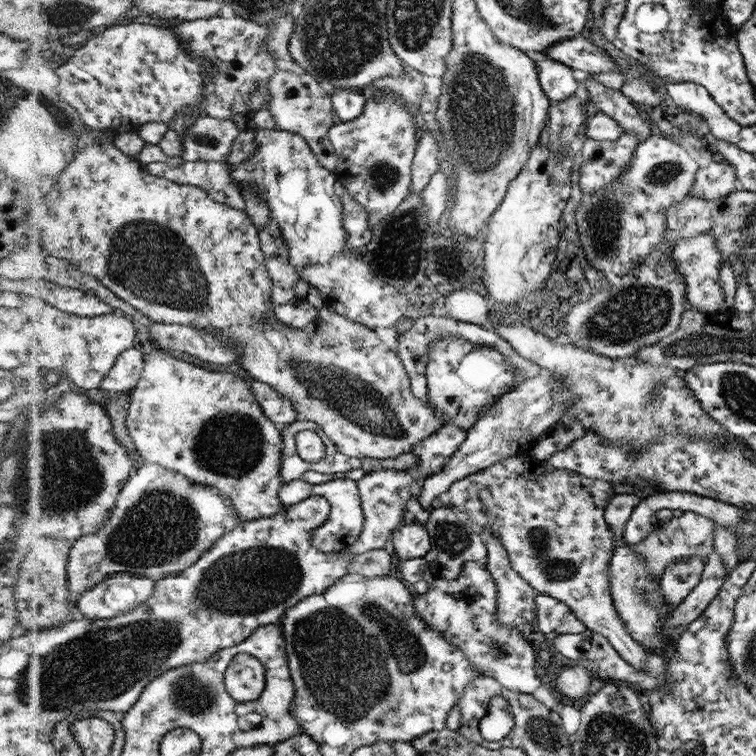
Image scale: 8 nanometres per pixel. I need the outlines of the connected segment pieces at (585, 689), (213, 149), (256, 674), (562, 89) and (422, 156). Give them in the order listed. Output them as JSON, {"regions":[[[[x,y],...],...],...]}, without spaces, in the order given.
{"regions":[[[[583,664],[564,666],[556,678],[556,690],[566,697],[566,700],[575,703],[588,696],[592,671],[586,669]]],[[[204,116],[193,124],[189,133],[185,134],[185,153],[183,157],[188,161],[227,161],[233,151],[234,140],[244,132],[231,120],[222,120],[212,116]]],[[[238,652],[234,662],[226,670],[226,688],[238,703],[250,703],[261,699],[267,688],[264,664],[254,655]]],[[[554,59],[538,62],[541,86],[549,100],[564,101],[578,90],[578,80],[573,67]]],[[[426,132],[417,141],[417,149],[413,156],[411,166],[411,192],[422,194],[426,184],[430,182],[430,177],[438,168],[438,144],[434,136]]]]}

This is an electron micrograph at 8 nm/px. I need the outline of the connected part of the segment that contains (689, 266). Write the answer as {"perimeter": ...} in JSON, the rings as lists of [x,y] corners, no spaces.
{"perimeter":[[[710,234],[696,238],[682,238],[673,246],[670,259],[678,271],[682,272],[682,278],[688,283],[688,299],[692,306],[703,313],[714,313],[721,311],[721,304],[725,300],[724,291],[720,283],[721,266],[724,259],[721,256],[721,249],[717,246],[717,239]]]}

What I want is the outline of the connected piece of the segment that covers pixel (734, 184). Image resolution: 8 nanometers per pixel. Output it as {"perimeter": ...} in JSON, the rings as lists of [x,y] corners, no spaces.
{"perimeter":[[[712,161],[696,170],[691,196],[702,199],[718,199],[739,189],[735,168],[728,163]]]}

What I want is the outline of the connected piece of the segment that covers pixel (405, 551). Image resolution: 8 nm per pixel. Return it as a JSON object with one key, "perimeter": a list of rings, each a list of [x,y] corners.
{"perimeter":[[[410,519],[392,533],[394,552],[401,560],[422,558],[432,548],[432,537],[428,527],[415,524]]]}

